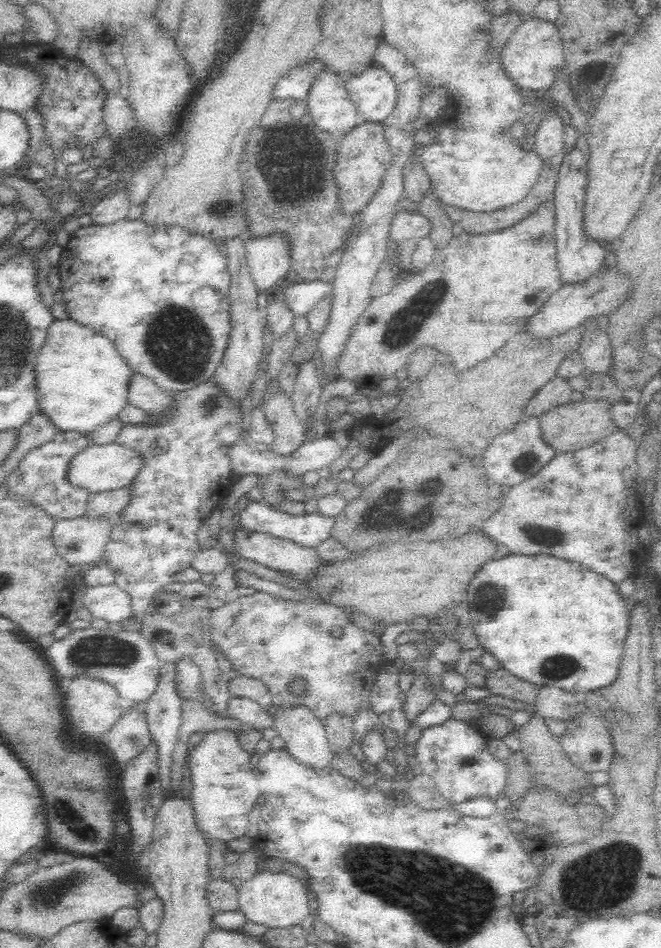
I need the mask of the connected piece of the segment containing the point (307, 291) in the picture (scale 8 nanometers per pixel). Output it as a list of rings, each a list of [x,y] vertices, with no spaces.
[[[299,280],[289,284],[287,288],[288,305],[295,315],[306,316],[318,303],[322,294],[326,294],[332,286],[329,282]]]

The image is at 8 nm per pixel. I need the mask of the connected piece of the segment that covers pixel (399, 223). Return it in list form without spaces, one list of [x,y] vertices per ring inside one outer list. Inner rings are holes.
[[[400,209],[393,221],[391,239],[395,242],[405,239],[417,239],[421,242],[428,239],[434,230],[434,222],[430,221],[423,212],[415,210]]]

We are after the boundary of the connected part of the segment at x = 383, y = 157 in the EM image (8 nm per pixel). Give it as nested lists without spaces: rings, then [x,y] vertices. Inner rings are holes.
[[[366,122],[358,128],[354,128],[354,132],[350,132],[340,140],[338,158],[336,158],[336,166],[334,166],[332,174],[334,174],[334,180],[338,186],[336,210],[344,216],[354,217],[354,214],[358,216],[366,208],[376,194],[384,172],[392,165],[392,153],[390,153],[382,128],[381,123]]]

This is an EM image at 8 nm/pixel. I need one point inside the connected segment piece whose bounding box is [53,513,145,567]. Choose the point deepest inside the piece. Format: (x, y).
(81, 541)

